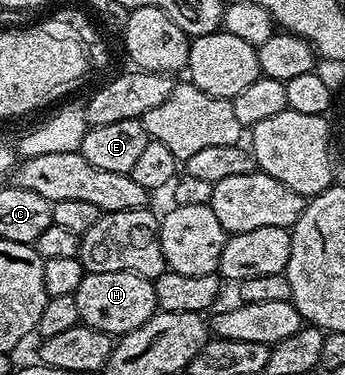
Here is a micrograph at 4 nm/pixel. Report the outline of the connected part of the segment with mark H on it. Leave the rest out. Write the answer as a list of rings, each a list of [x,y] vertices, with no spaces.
[[[134,272],[85,273],[75,296],[81,323],[113,336],[134,332],[134,328],[146,324],[146,320],[150,320],[158,310],[153,279],[144,278]]]

